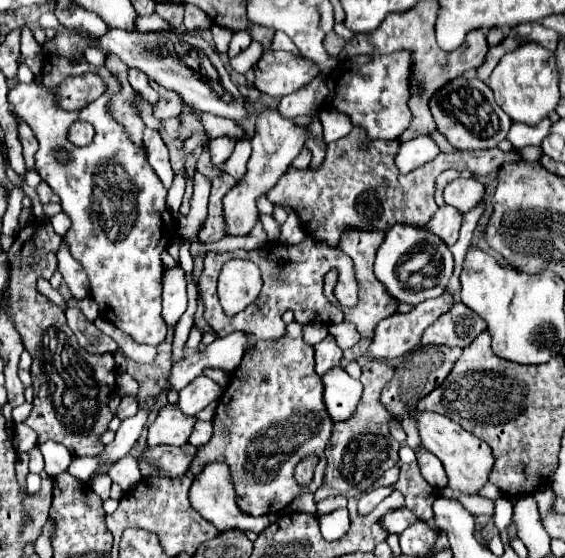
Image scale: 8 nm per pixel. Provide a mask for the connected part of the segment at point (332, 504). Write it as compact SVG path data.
M339 495L339 497L327 497L327 499L323 499L323 501L317 503L319 513L331 513L331 511L335 511L339 507L347 507L347 497L343 497L343 495Z

